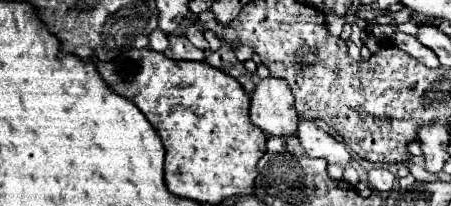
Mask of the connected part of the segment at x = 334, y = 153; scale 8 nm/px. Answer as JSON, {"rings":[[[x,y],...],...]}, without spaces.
{"rings":[[[301,120],[299,122],[299,132],[297,138],[301,142],[301,146],[305,148],[305,152],[311,158],[325,158],[327,162],[335,162],[345,166],[345,174],[343,180],[349,184],[357,184],[359,182],[359,174],[355,172],[355,168],[351,168],[349,160],[351,154],[347,152],[343,142],[337,142],[333,136],[329,136],[323,128],[319,128],[313,120]]]}

